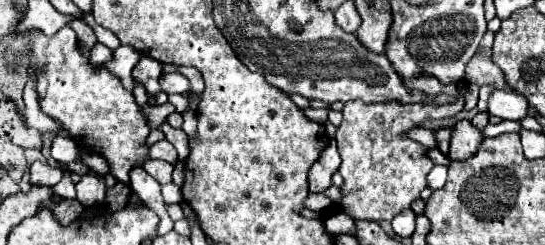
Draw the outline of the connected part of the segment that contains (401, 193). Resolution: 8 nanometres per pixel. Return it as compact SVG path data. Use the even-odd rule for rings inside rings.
M412 78L404 86L420 90L428 98L446 94L452 96L454 102L442 106L434 106L434 102L420 102L420 104L348 102L344 104L342 110L344 120L336 132L338 152L342 156L340 174L344 176L344 186L342 186L344 198L340 200L340 206L352 218L392 220L402 210L410 208L410 204L416 198L420 198L420 192L428 186L426 176L432 170L434 162L426 156L428 148L412 138L406 138L406 132L418 128L426 120L440 120L462 112L464 94L468 88L466 82L444 84L438 82L438 78Z

